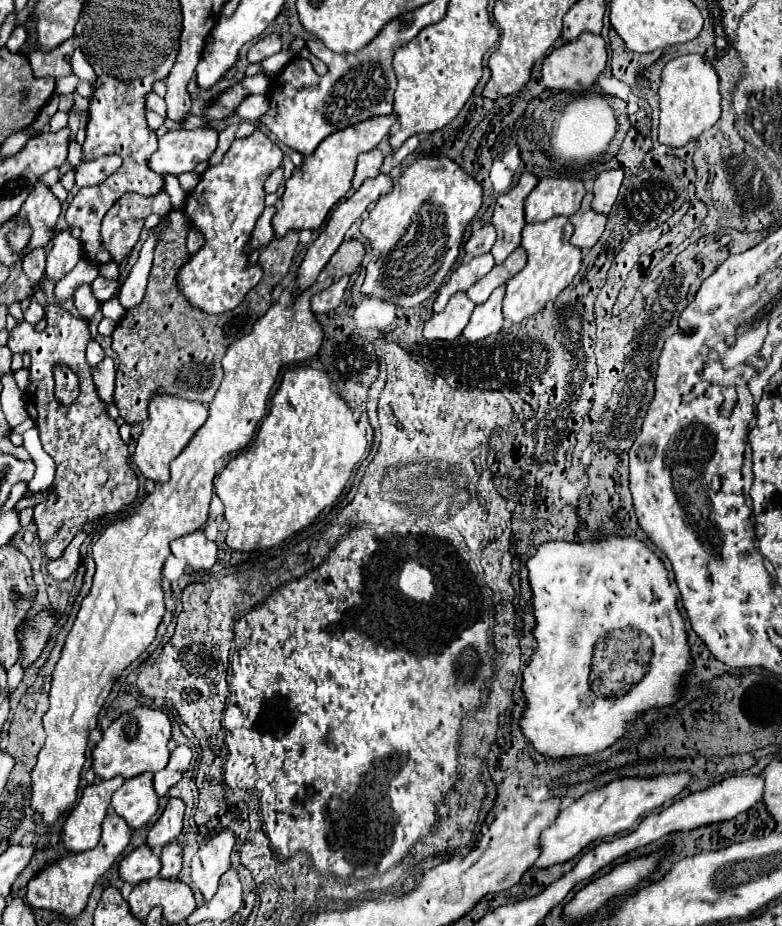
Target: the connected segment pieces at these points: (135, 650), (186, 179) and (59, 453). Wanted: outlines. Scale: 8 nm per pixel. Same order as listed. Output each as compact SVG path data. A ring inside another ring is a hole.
M315 282L301 294L295 294L295 290L285 288L279 296L279 300L253 324L253 332L239 338L235 344L227 348L227 354L223 358L223 370L225 378L209 404L209 418L207 422L197 430L193 440L187 444L187 448L169 464L171 468L171 480L165 484L155 484L153 494L149 494L141 506L127 516L125 520L117 520L115 524L107 526L105 532L99 536L99 540L93 544L93 558L97 564L91 592L83 598L79 614L75 618L75 624L71 632L67 634L61 658L53 670L53 682L49 692L49 710L43 716L43 726L47 732L47 740L37 756L37 764L31 772L33 780L33 798L31 806L35 812L41 814L41 818L47 824L53 824L61 812L75 806L77 800L77 788L79 788L79 774L85 764L85 750L89 742L89 732L97 726L97 714L105 702L105 698L111 692L113 682L121 676L121 672L155 640L157 626L161 624L161 618L165 614L165 600L163 600L163 588L161 588L161 570L167 560L169 544L171 540L191 534L197 528L203 528L207 522L209 505L213 496L213 476L217 472L217 460L227 458L233 452L239 452L247 448L247 444L253 440L255 428L259 420L265 416L267 410L267 398L269 390L273 388L279 370L289 362L303 362L317 354L323 342L323 330L319 322L315 320L309 300L313 294L317 294L325 284Z
M194 172L183 173L178 177L179 183L186 193L192 191L200 180L200 175Z
M57 304L47 306L47 328L37 332L33 324L21 320L11 332L7 340L7 348L11 352L29 352L31 356L31 384L25 390L25 406L29 416L37 422L39 438L43 444L43 450L55 460L57 464L57 474L55 474L55 496L49 496L41 504L37 504L35 510L35 524L37 524L37 534L41 538L41 552L47 554L49 559L57 559L63 550L69 546L73 536L83 528L87 520L97 520L103 514L111 514L121 510L125 504L131 504L137 496L137 476L129 464L129 452L127 444L119 438L119 426L117 422L107 414L105 404L99 400L93 380L91 380L91 366L87 364L85 358L85 348L89 342L91 334L87 328L87 322L81 318L71 316L67 310L63 310ZM55 364L67 364L81 382L81 392L77 400L71 406L63 406L53 398L53 366Z

